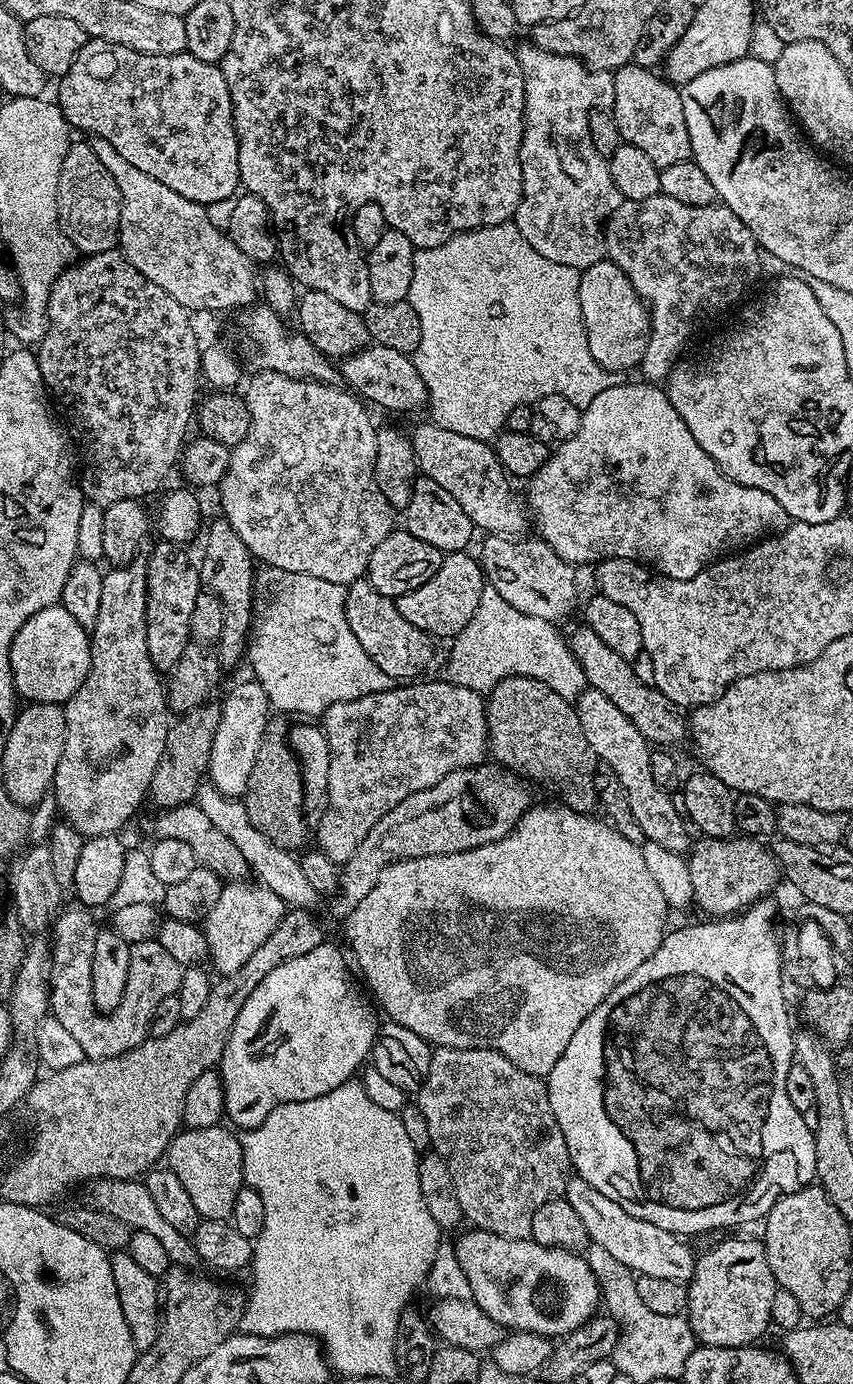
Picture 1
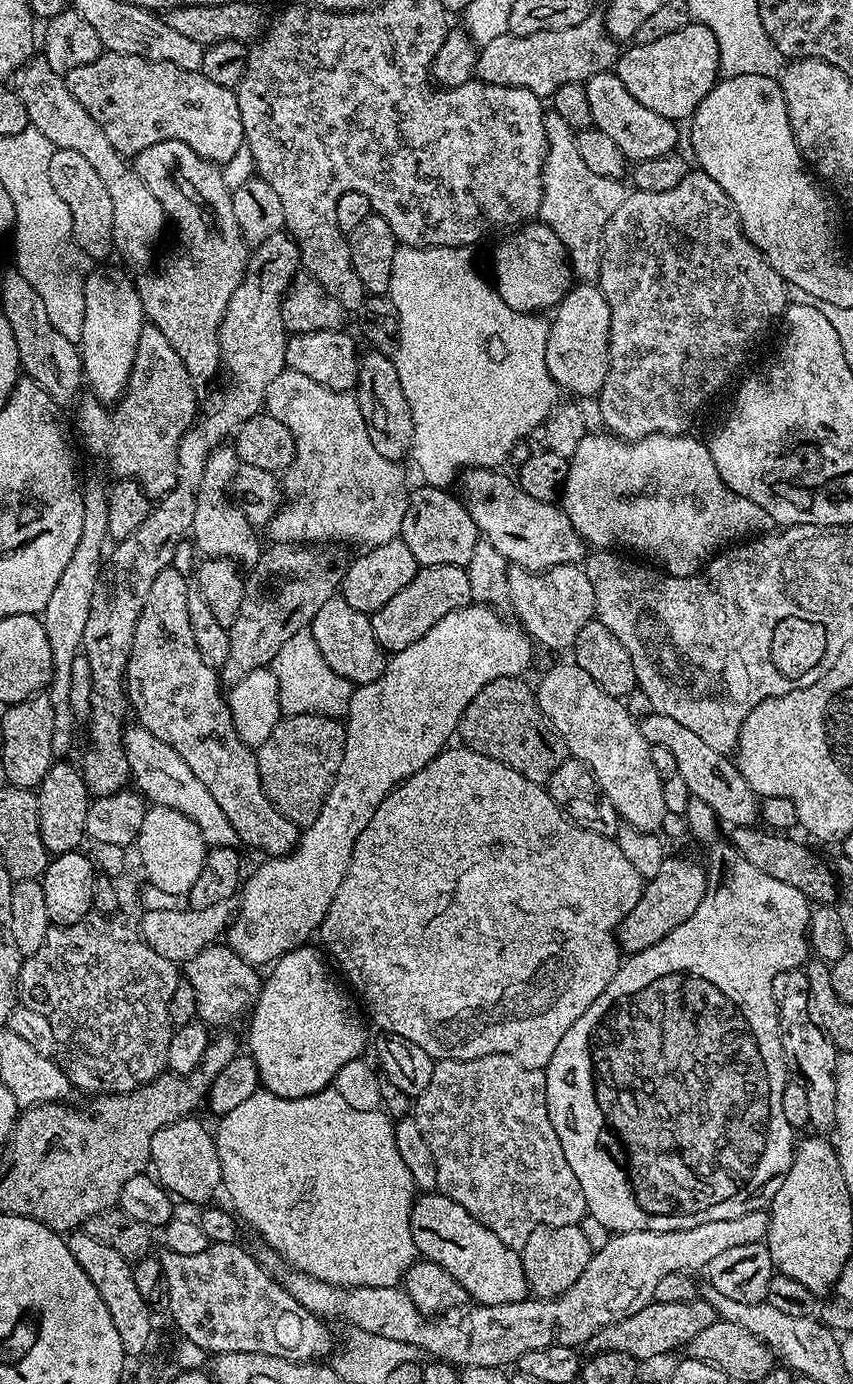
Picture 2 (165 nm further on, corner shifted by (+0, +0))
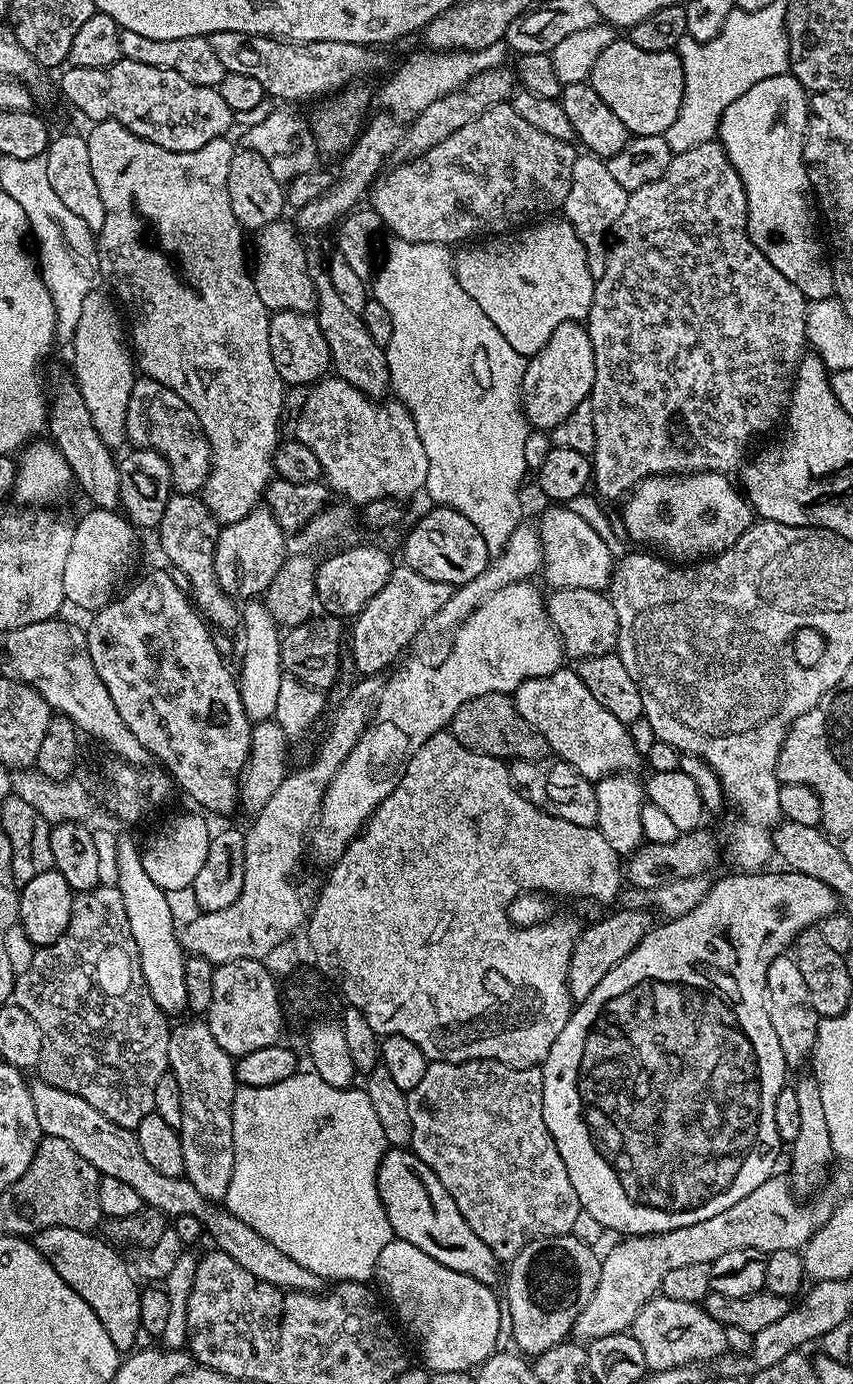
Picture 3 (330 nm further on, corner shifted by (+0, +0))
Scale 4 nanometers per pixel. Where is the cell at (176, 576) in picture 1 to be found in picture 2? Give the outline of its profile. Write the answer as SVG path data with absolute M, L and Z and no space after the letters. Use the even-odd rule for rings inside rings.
M173 567L154 578L134 630L126 695L138 724L182 756L221 806L242 844L265 852L268 858L289 855L300 839L301 829L280 813L267 796L259 777L256 752L234 730L234 718L217 669L204 661L194 642L194 630L190 630L186 606L189 587L189 577Z

